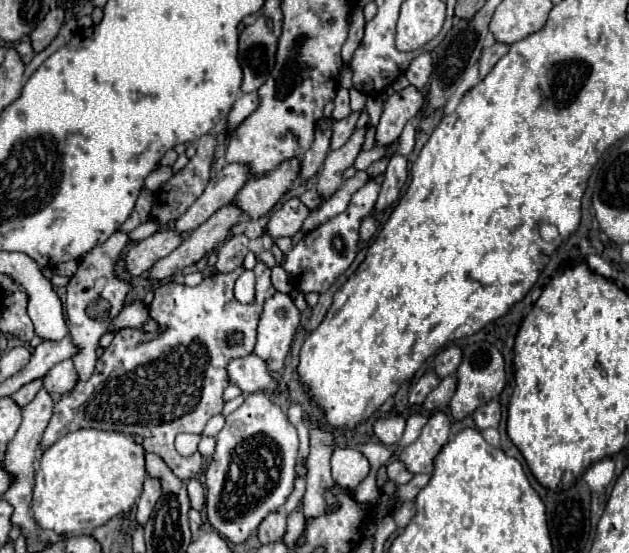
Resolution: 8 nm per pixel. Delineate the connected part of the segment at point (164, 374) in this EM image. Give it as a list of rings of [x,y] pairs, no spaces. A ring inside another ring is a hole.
[[[259,262],[259,268],[255,268],[257,274],[257,294],[253,304],[239,304],[233,296],[233,284],[239,278],[241,268],[231,274],[215,274],[211,278],[203,278],[203,282],[195,288],[189,288],[181,282],[167,282],[161,284],[155,290],[155,298],[149,306],[149,316],[157,320],[159,330],[145,334],[145,332],[133,332],[125,330],[115,334],[111,346],[103,352],[103,356],[97,360],[95,372],[87,382],[77,382],[75,390],[71,394],[59,396],[53,408],[53,418],[43,434],[41,448],[49,448],[49,444],[57,442],[61,436],[79,430],[79,428],[97,428],[97,430],[111,430],[119,434],[129,436],[141,436],[145,440],[145,448],[155,454],[159,454],[165,464],[175,472],[175,476],[181,476],[181,480],[195,478],[203,468],[201,454],[181,456],[175,450],[175,436],[179,432],[191,432],[201,434],[207,420],[215,414],[221,414],[223,410],[223,390],[229,384],[225,364],[229,364],[231,358],[247,356],[253,352],[255,336],[257,336],[257,322],[261,316],[263,302],[275,294],[275,288],[271,286],[271,270]],[[231,332],[241,332],[243,340],[241,346],[229,346],[227,338]]]

